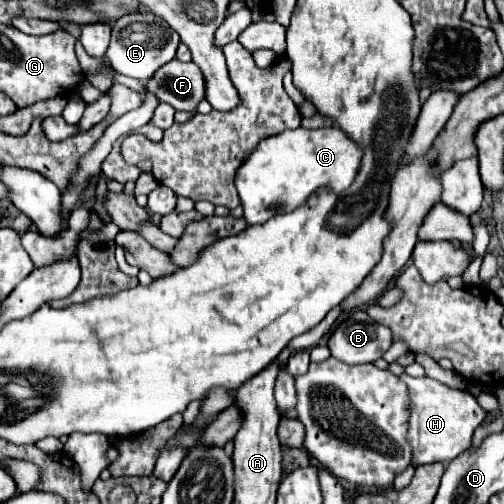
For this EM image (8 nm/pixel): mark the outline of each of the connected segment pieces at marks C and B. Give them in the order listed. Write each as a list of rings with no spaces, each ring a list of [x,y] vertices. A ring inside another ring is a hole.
[[[337,127],[323,129],[287,129],[263,139],[243,161],[235,175],[235,187],[247,225],[259,225],[279,213],[289,213],[303,205],[305,199],[323,185],[333,185],[335,193],[345,191],[361,161],[361,147],[343,135]]]
[[[357,309],[345,321],[339,323],[339,327],[329,337],[327,347],[329,347],[329,351],[335,359],[339,359],[347,365],[373,363],[375,359],[379,359],[391,347],[391,331],[385,325],[379,325],[377,321],[373,321],[365,311]]]

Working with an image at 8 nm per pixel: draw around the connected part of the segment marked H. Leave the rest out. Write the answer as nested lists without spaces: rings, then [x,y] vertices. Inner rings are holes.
[[[401,375],[399,379],[405,381],[407,393],[409,393],[409,429],[407,429],[407,443],[413,451],[413,463],[425,465],[425,463],[449,463],[459,455],[459,451],[465,451],[471,447],[473,431],[483,423],[487,417],[487,411],[479,407],[475,397],[467,391],[451,389],[431,377],[411,377]]]

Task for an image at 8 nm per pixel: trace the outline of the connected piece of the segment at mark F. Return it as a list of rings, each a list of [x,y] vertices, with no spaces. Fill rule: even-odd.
[[[177,59],[163,65],[149,81],[147,91],[151,91],[161,103],[169,103],[175,109],[193,113],[197,103],[205,97],[205,81],[201,69],[191,63],[181,63]]]

